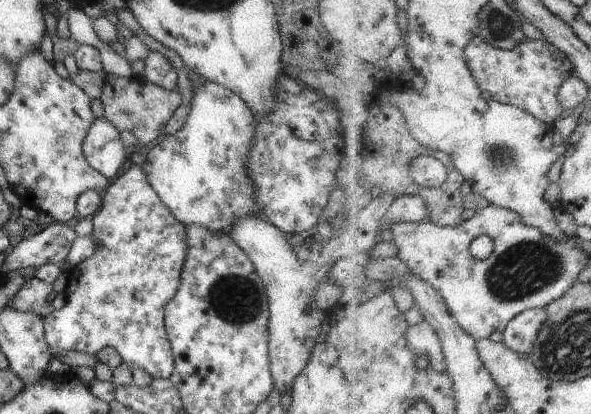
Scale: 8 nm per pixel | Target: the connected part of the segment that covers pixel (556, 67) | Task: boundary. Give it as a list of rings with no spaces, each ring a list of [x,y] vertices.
[[[475,37],[465,49],[466,61],[481,91],[490,92],[493,99],[517,105],[544,123],[554,124],[563,114],[559,91],[563,83],[575,74],[574,64],[562,50],[545,41],[531,41],[515,50],[495,48]]]

